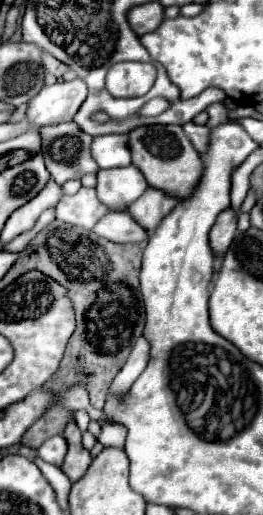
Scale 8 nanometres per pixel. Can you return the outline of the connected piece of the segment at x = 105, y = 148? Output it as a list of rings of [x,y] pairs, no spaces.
[[[120,134],[96,136],[92,144],[92,156],[100,168],[118,168],[132,164],[128,136],[120,136]]]

